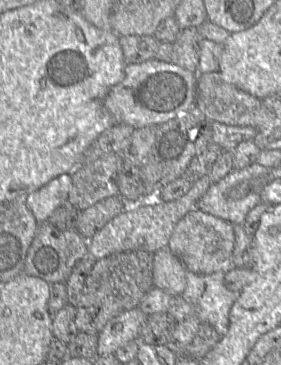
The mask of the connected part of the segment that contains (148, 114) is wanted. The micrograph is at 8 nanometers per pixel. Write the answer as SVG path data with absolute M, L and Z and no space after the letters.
M156 59L127 64L124 79L109 90L103 104L117 123L134 128L157 126L194 108L197 75Z

